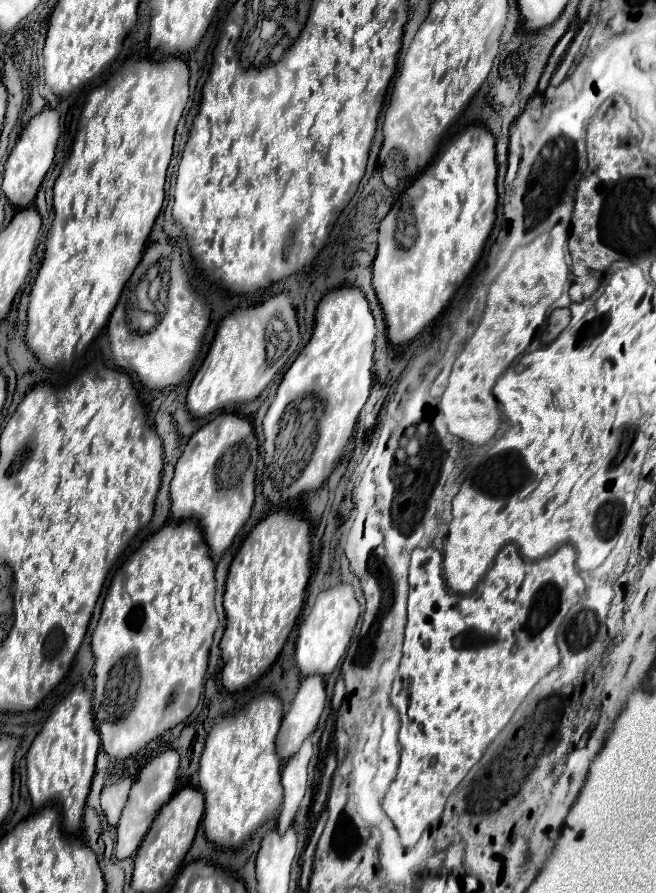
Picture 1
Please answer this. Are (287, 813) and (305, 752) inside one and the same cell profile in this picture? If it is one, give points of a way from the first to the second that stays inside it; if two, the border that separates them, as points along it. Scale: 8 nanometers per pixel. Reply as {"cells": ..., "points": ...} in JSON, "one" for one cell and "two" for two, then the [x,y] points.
{"cells":"one","points":[[293,782]]}

